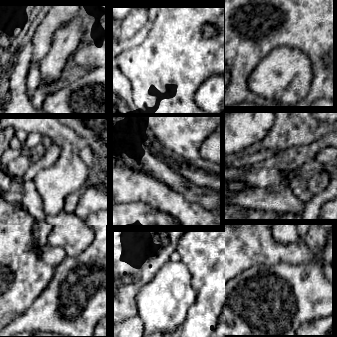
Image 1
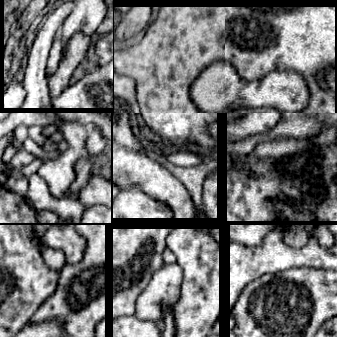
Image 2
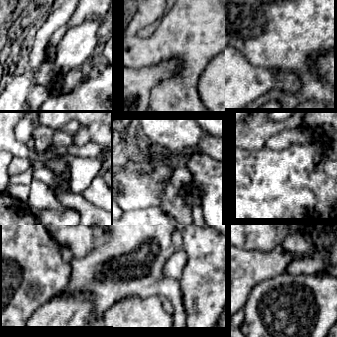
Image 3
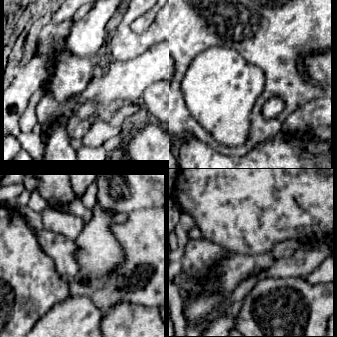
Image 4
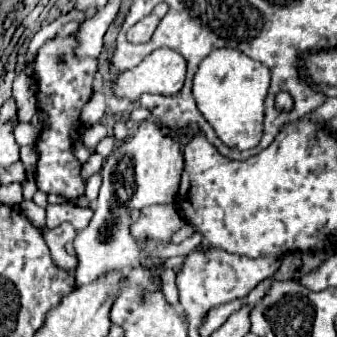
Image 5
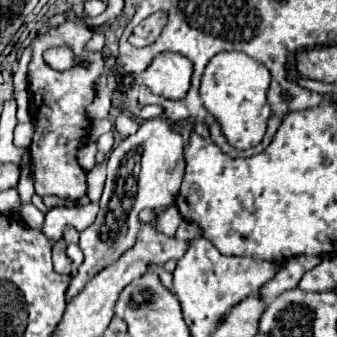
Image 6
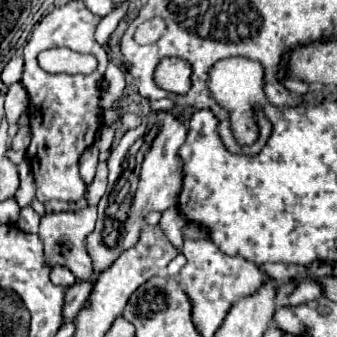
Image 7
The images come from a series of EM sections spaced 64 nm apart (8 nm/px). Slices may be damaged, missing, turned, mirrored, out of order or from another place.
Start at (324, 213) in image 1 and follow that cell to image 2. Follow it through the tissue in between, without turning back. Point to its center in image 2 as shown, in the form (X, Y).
(336, 213)

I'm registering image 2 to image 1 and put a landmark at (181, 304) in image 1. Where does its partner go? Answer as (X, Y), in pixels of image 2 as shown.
(171, 305)

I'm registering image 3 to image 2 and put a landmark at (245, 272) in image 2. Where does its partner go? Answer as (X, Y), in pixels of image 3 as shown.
(246, 273)

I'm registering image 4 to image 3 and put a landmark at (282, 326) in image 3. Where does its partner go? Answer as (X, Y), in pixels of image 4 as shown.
(271, 324)

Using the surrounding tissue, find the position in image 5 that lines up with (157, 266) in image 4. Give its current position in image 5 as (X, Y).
(162, 260)

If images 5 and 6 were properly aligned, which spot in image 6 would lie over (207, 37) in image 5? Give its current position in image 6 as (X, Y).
(210, 37)

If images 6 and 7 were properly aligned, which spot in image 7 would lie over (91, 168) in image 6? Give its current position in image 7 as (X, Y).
(89, 172)

